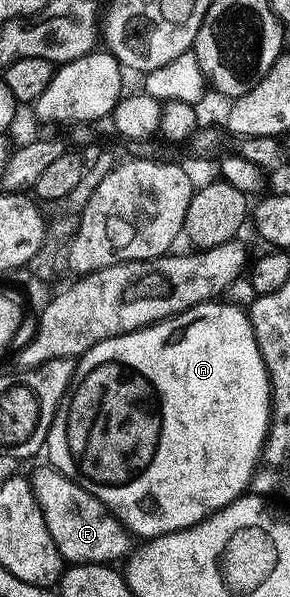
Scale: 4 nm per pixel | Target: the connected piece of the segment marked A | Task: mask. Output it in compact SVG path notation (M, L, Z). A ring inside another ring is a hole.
M211 299L203 305L177 313L166 321L157 321L147 329L137 329L119 337L98 341L88 352L77 358L74 373L70 376L70 386L66 388L58 410L54 412L54 421L50 425L50 433L44 446L44 453L50 456L47 457L49 464L87 489L93 497L100 499L135 538L159 537L203 521L211 513L223 509L247 492L254 468L258 465L262 446L266 441L266 431L270 427L270 379L266 376L266 364L262 361L262 353L254 338L249 316L243 310L241 313L234 305L221 305L222 303L221 300Z

